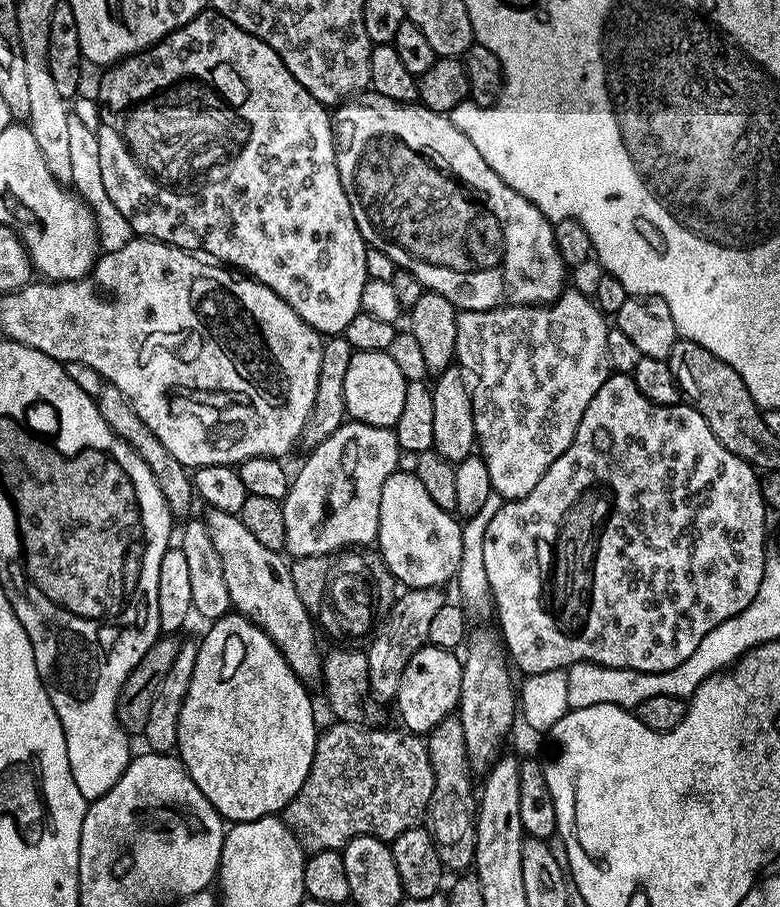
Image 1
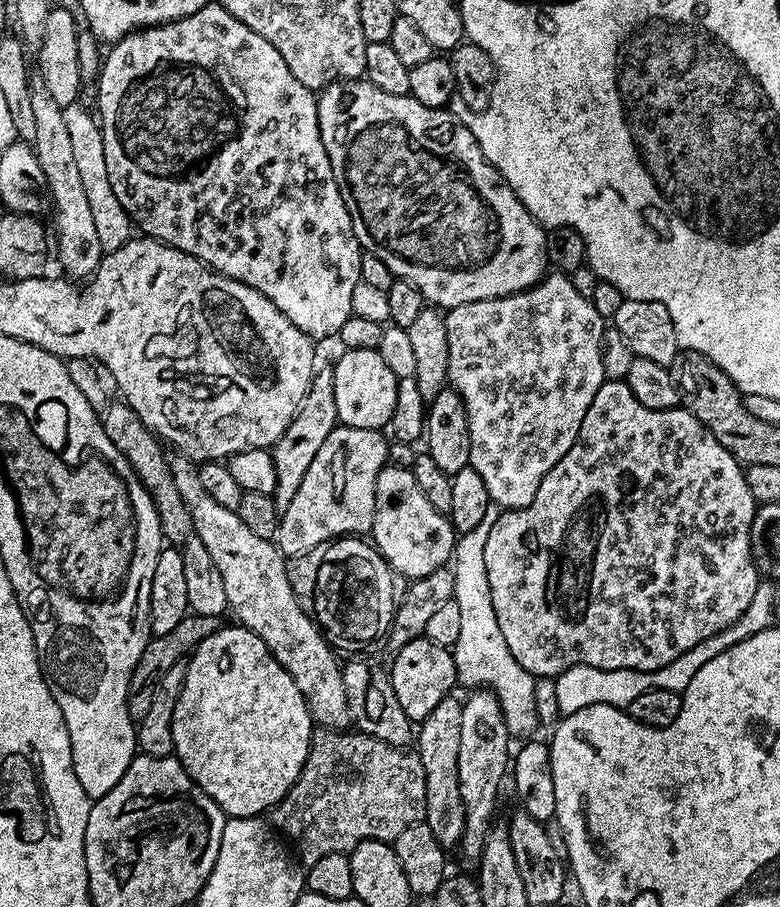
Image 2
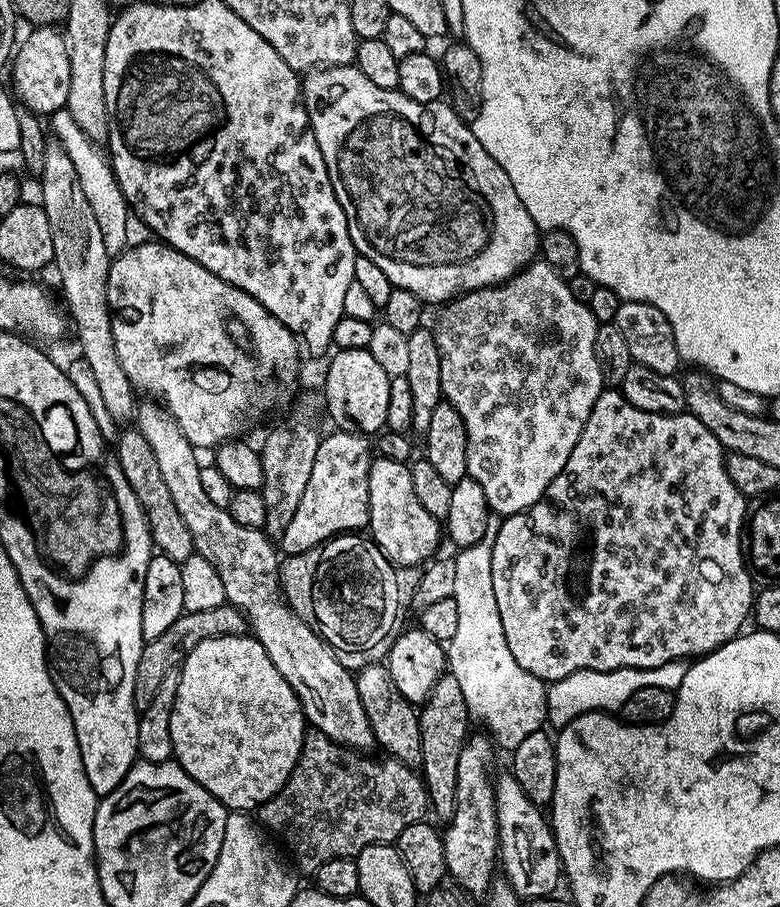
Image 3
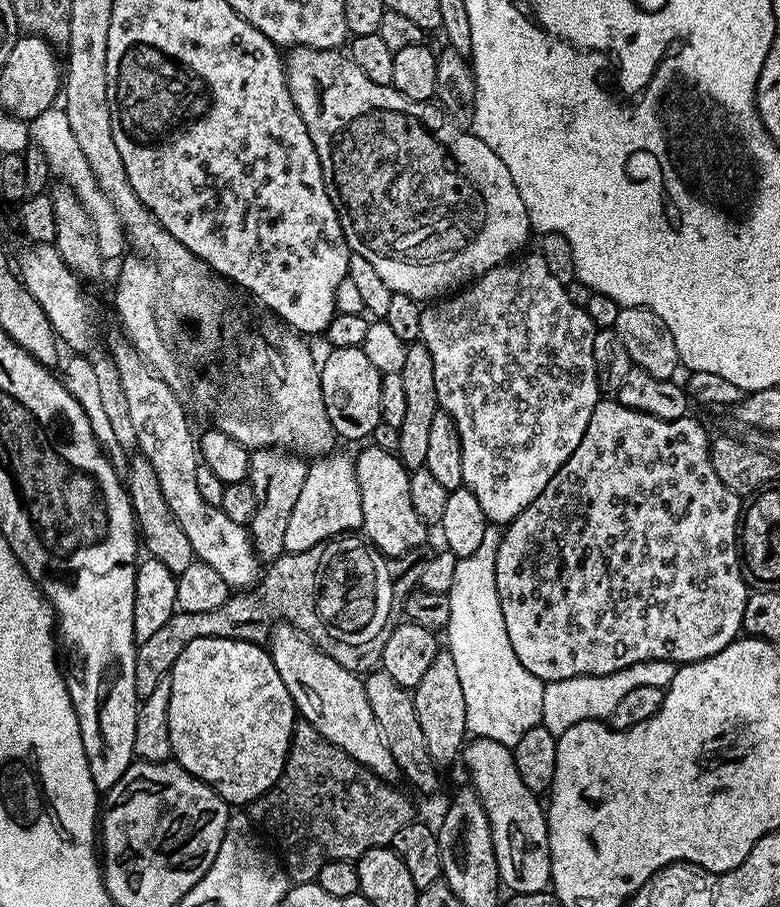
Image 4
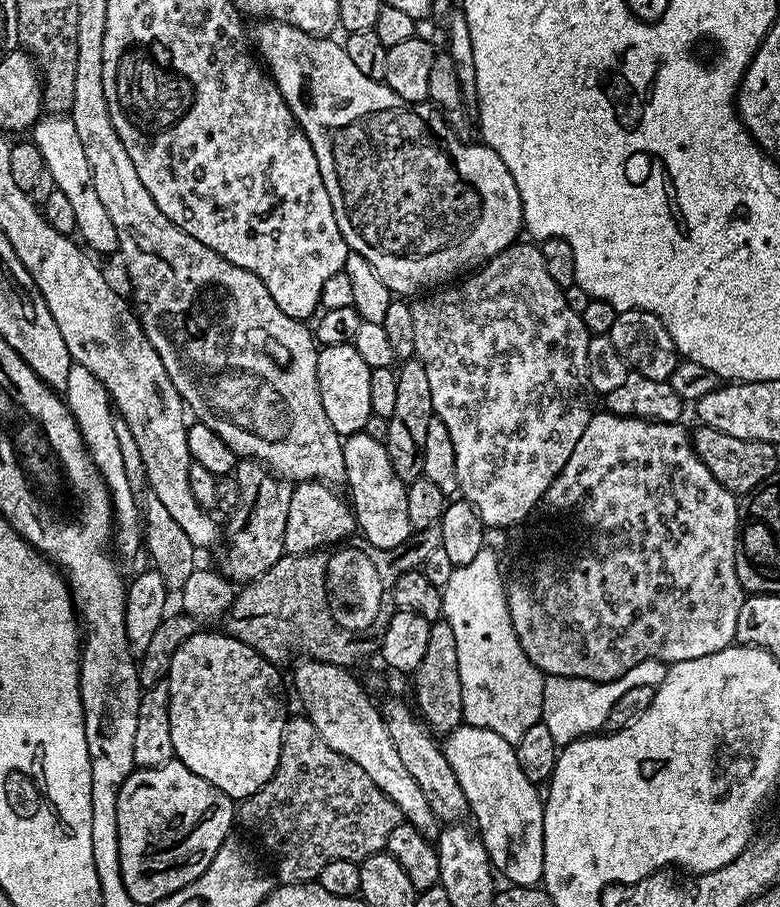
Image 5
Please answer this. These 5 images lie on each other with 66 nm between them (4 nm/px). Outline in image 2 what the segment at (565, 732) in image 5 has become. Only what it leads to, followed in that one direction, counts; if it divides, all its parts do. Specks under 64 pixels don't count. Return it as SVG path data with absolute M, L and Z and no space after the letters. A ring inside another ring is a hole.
M733 626L724 629L718 636L704 639L698 646L694 646L686 654L680 655L674 662L659 668L656 672L635 671L633 668L619 668L618 670L604 671L598 667L585 664L575 664L555 677L554 696L561 715L576 713L594 704L614 705L616 708L627 708L630 702L638 698L639 694L646 693L652 688L670 689L681 693L688 688L694 674L704 665L704 661L712 659L717 654L732 647L741 639L739 627Z

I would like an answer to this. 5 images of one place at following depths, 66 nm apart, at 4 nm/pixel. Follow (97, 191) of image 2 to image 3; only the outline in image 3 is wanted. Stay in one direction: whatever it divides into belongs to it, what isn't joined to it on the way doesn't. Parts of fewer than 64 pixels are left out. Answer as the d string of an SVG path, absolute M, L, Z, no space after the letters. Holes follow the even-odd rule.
M60 108L57 112L52 113L50 132L55 139L60 140L61 146L74 163L77 175L80 177L81 187L100 227L106 252L111 258L118 256L130 242L130 239L128 240L130 209L117 184L111 163L107 160L105 153L101 149L100 151L97 149L99 147L95 141L92 141L82 130L82 126L78 126L78 122L74 122L74 114L70 114L67 108Z

